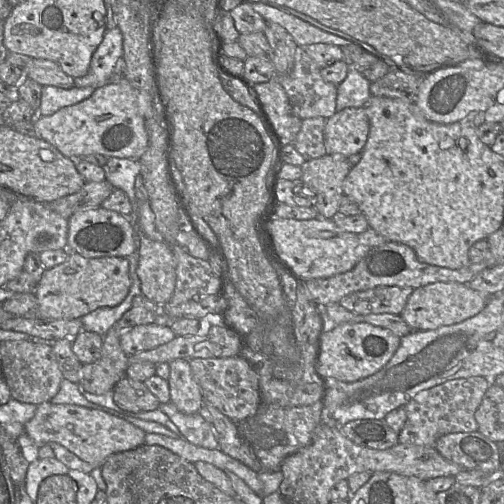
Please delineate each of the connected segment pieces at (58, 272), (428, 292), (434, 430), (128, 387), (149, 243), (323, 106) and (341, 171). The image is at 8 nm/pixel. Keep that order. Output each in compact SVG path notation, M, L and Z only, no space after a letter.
M70 252L67 260L46 269L34 289L36 317L43 319L80 319L101 307L119 305L127 296L132 280L126 257L86 258Z
M436 282L413 290L402 310L401 318L413 331L434 330L460 323L478 314L490 297L473 290L468 284Z
M482 376L450 380L423 390L404 405L407 419L398 433L399 443L435 448L436 441L450 433L469 433L478 430L475 412L490 383Z
M124 375L112 389L116 405L126 412L154 411L160 405L158 399L141 381Z
M138 231L138 267L142 295L158 305L168 303L173 296L176 285L176 260L171 245L166 241L155 241Z
M297 45L293 69L287 75L277 76L294 113L302 120L315 117L328 119L337 112L337 86L326 82L320 70L305 48Z
M326 154L320 158L306 160L302 166L301 180L316 193L314 208L319 217L334 219L343 196L343 183L351 165L348 158Z

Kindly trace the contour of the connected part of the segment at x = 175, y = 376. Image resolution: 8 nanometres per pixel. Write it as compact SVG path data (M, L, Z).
M176 359L168 364L170 374L167 381L170 402L185 414L199 413L203 407L204 398L192 374L189 360Z

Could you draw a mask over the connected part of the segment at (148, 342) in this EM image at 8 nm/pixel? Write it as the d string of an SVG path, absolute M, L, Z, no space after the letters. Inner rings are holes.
M145 324L131 328L120 337L120 346L127 356L151 350L175 338L172 329L165 324Z

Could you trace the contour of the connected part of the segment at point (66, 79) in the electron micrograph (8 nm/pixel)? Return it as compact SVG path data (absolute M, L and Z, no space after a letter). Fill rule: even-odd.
M31 59L23 68L24 77L30 78L42 86L55 86L70 89L75 86L74 78L67 75L61 67L46 59Z

